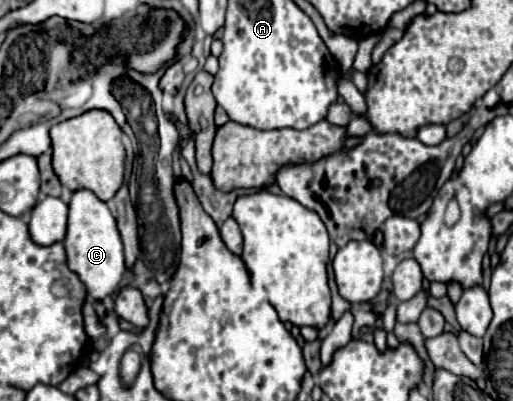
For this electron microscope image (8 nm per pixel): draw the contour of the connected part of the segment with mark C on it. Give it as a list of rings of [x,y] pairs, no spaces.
[[[78,189],[72,191],[70,199],[70,215],[68,215],[68,233],[64,239],[68,267],[80,277],[86,285],[88,295],[94,299],[104,299],[114,293],[126,273],[124,253],[120,233],[116,229],[116,219],[110,213],[108,205],[100,201],[92,191]]]

